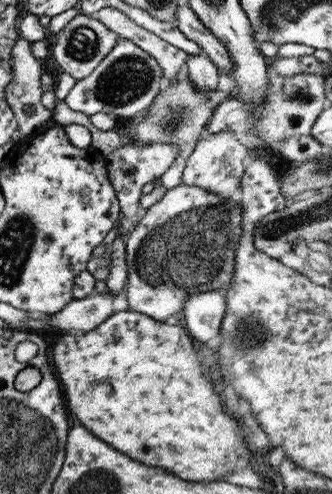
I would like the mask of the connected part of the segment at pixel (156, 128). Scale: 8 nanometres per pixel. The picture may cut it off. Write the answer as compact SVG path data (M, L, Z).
M184 70L178 72L178 77L173 81L162 82L158 95L154 97L152 103L147 109L138 115L141 121L134 126L135 145L154 144L163 142L164 144L173 144L178 149L177 157L159 177L159 185L165 189L172 189L181 183L182 169L185 167L185 160L192 152L197 143L197 137L201 129L210 119L213 109L223 99L227 99L228 93L225 91L198 91L194 89L192 83L188 80Z

